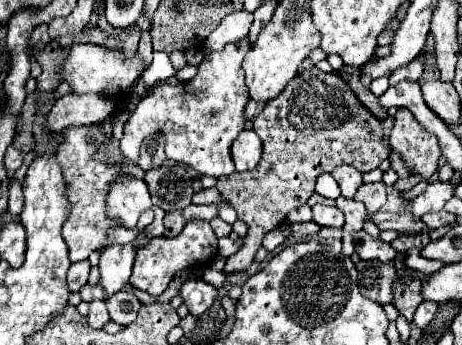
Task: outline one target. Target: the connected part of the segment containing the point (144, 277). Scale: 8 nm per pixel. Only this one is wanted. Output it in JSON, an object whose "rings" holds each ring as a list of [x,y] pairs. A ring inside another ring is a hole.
{"rings":[[[190,220],[176,238],[152,238],[148,246],[136,250],[136,262],[130,276],[130,284],[152,296],[164,294],[170,280],[194,266],[210,266],[218,254],[218,238],[210,228],[208,220]]]}

